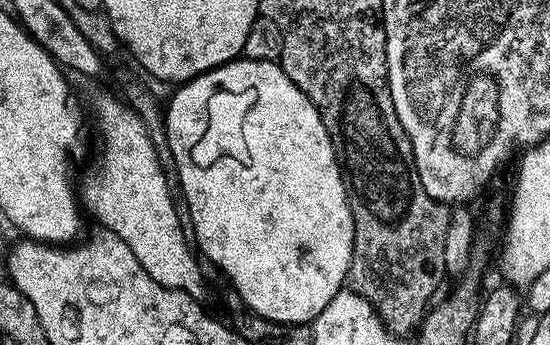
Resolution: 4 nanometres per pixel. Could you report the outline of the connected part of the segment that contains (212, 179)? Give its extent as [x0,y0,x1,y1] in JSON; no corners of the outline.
[166,57,354,324]

